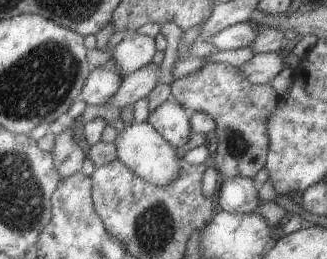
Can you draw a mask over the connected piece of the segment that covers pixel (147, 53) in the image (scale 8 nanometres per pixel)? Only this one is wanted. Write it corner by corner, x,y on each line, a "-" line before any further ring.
136,31
126,32
111,53
111,69
119,71
122,76
147,65
154,56
154,39
140,35

